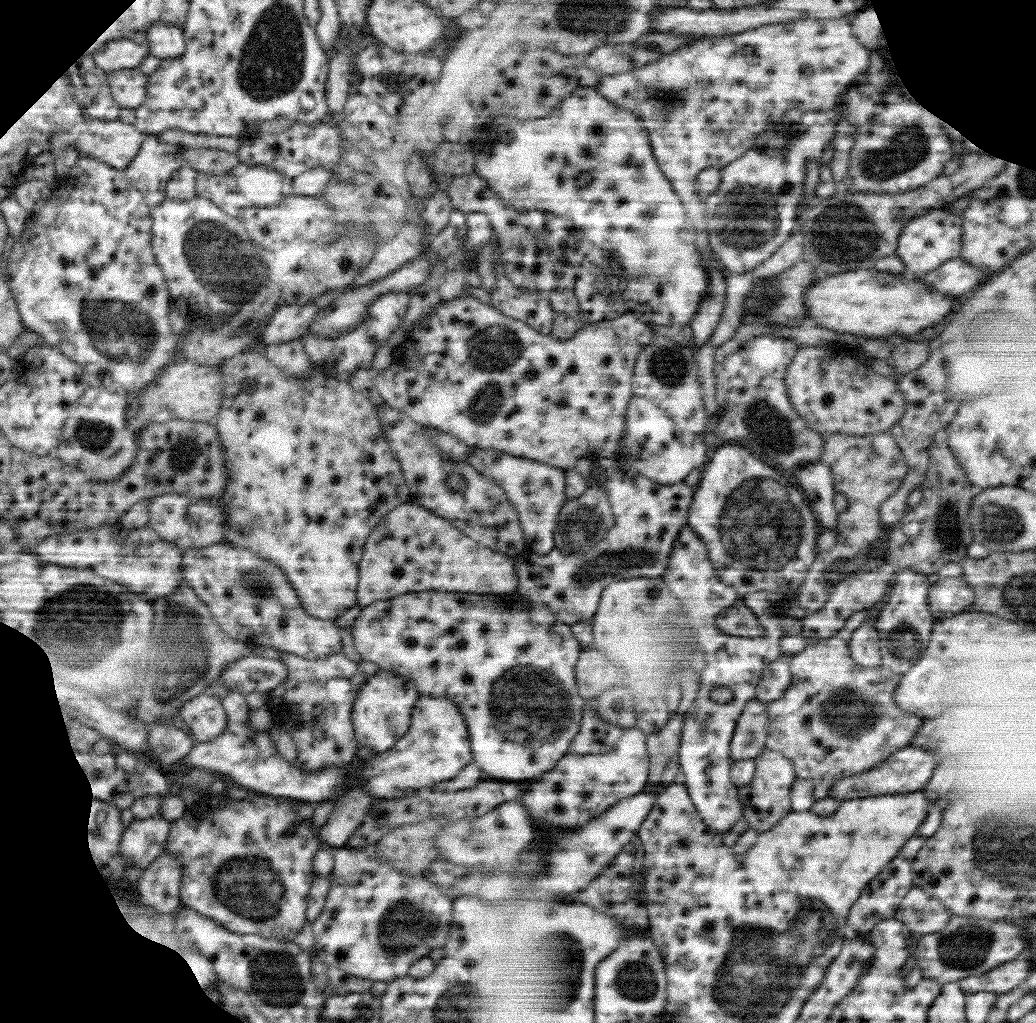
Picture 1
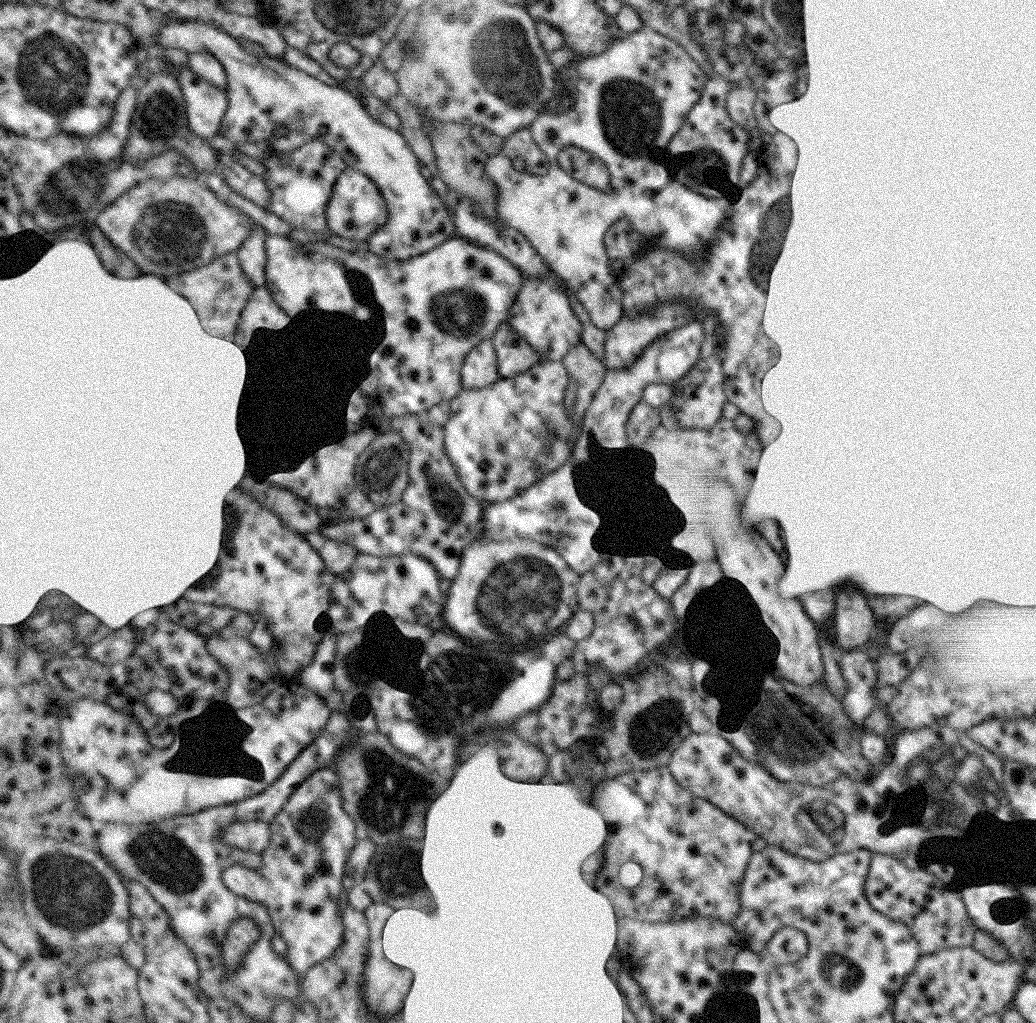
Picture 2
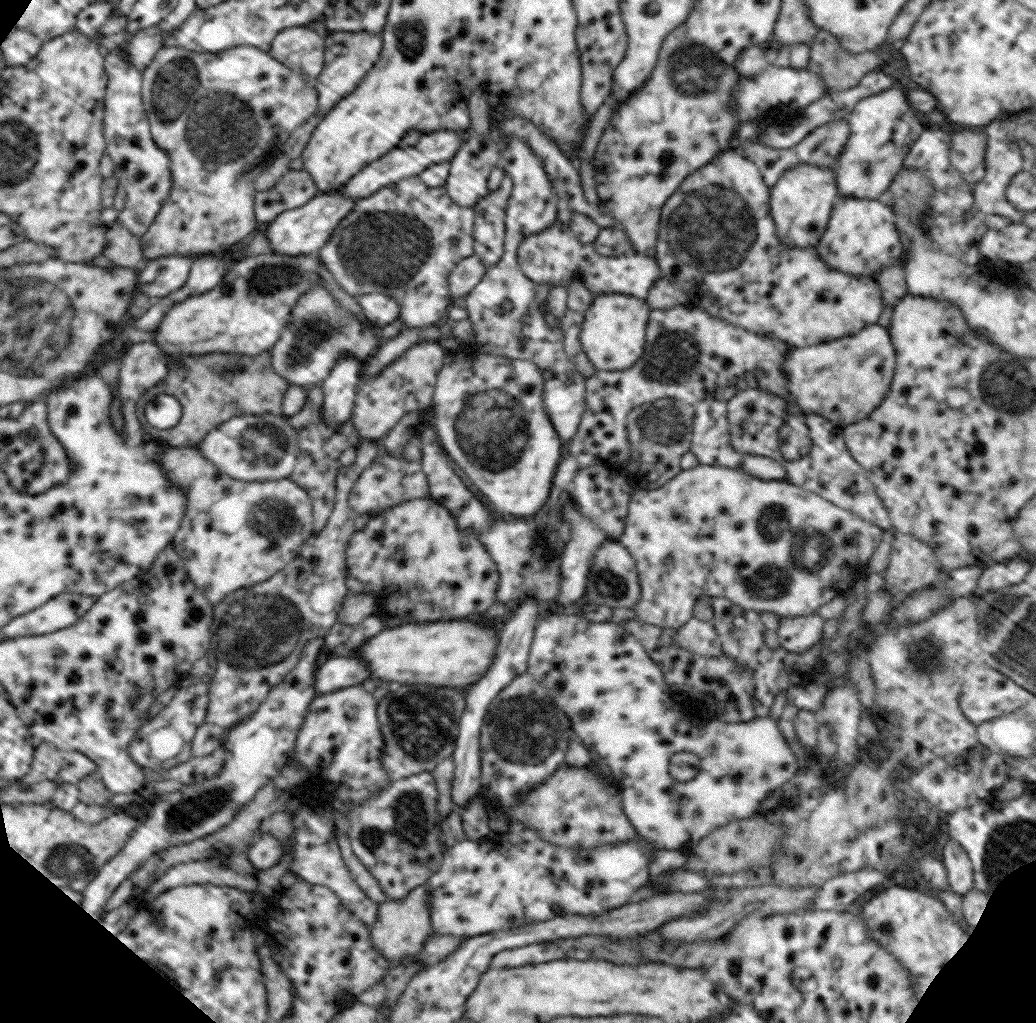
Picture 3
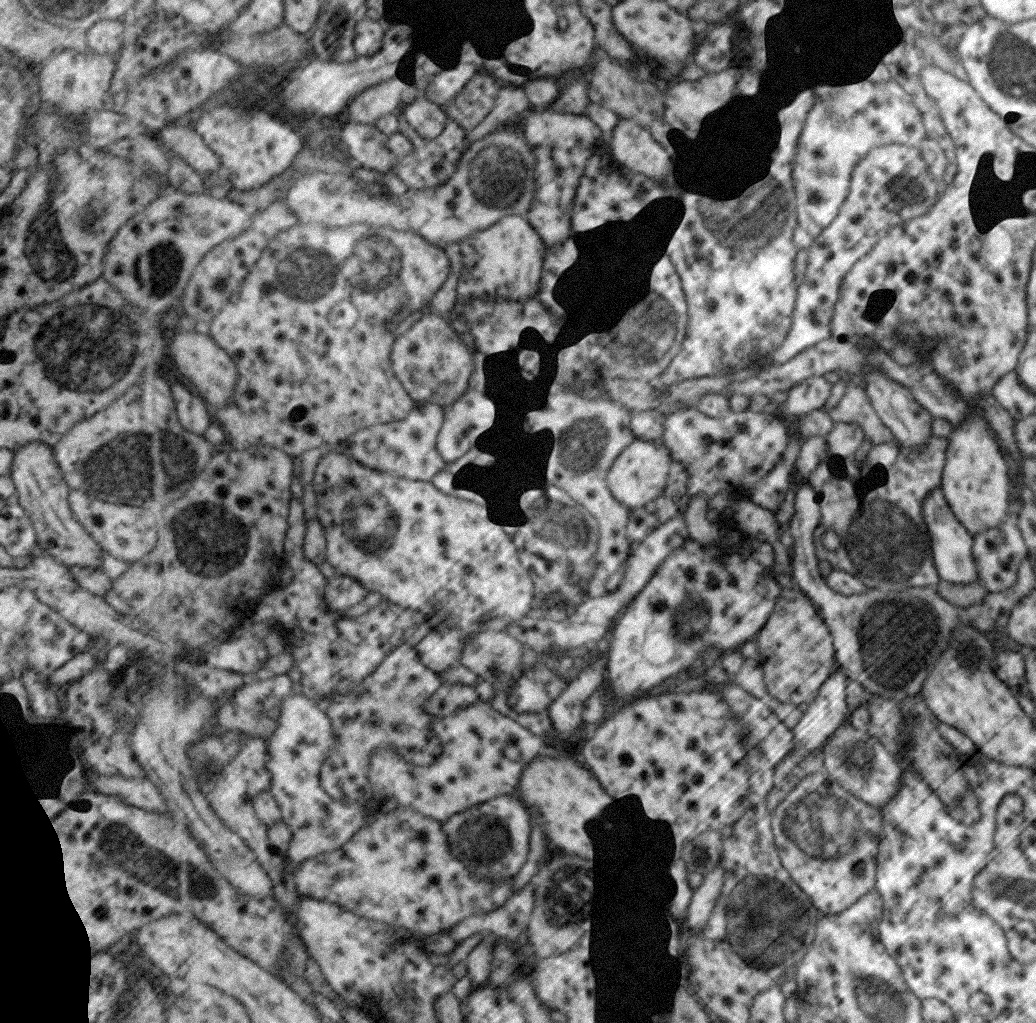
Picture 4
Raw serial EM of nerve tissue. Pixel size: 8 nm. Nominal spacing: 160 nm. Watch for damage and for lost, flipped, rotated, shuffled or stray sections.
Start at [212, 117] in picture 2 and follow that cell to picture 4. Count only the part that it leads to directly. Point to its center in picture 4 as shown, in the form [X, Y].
[430, 120]

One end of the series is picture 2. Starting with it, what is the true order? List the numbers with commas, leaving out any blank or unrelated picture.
2, 1, 3, 4

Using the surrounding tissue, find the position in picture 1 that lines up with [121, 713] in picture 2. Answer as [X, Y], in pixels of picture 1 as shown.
[524, 181]

